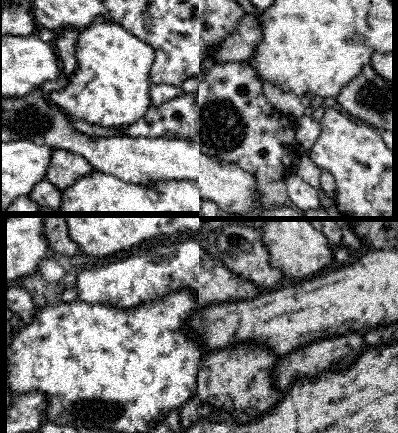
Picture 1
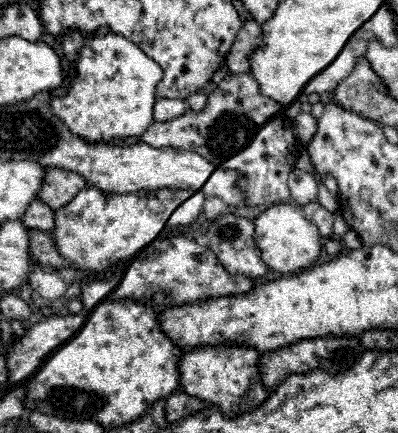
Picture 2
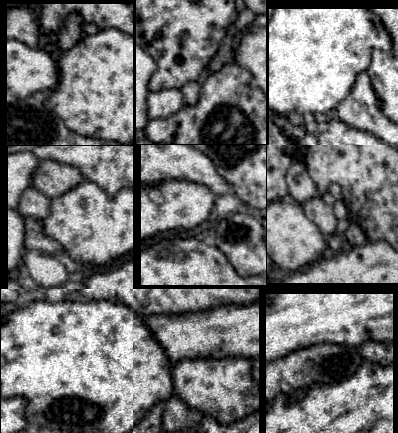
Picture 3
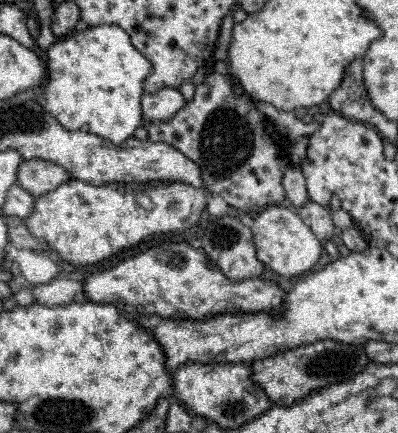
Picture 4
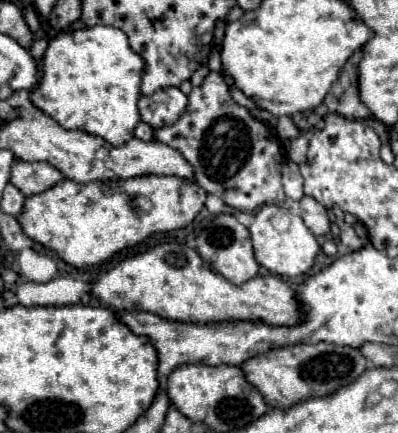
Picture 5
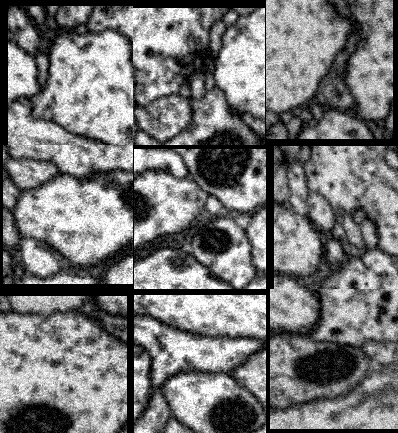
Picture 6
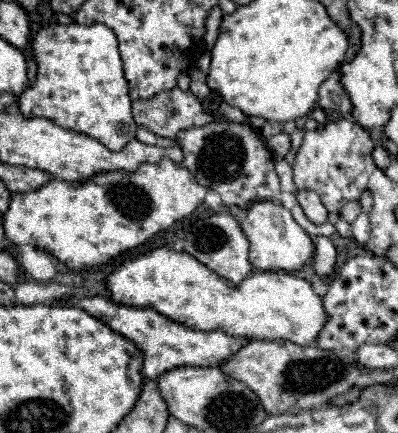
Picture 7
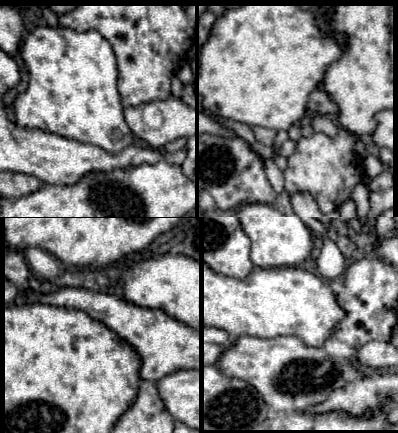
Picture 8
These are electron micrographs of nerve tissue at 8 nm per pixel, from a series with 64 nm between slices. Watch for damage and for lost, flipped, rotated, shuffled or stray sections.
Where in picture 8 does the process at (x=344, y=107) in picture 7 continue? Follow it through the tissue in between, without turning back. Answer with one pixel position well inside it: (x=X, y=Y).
(x=320, y=103)

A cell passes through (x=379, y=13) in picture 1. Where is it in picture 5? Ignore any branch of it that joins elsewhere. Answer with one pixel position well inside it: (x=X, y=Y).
(x=286, y=57)

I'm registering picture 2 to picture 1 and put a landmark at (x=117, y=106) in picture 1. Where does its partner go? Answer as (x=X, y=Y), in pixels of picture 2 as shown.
(x=122, y=118)

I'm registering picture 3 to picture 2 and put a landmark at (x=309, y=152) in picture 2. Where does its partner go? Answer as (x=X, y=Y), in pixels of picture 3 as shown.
(x=312, y=154)

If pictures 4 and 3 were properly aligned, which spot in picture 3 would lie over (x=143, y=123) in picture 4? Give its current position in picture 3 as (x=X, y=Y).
(x=145, y=122)

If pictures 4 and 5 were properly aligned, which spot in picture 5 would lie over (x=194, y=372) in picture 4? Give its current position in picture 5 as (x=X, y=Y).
(x=194, y=372)

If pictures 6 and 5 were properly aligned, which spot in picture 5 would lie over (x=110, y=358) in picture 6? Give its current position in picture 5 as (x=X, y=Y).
(x=116, y=352)

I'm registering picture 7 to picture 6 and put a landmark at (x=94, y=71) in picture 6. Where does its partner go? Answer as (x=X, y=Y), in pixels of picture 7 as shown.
(x=86, y=65)

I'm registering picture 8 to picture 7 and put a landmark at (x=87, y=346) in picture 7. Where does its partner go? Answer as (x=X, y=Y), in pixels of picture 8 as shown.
(x=92, y=347)

